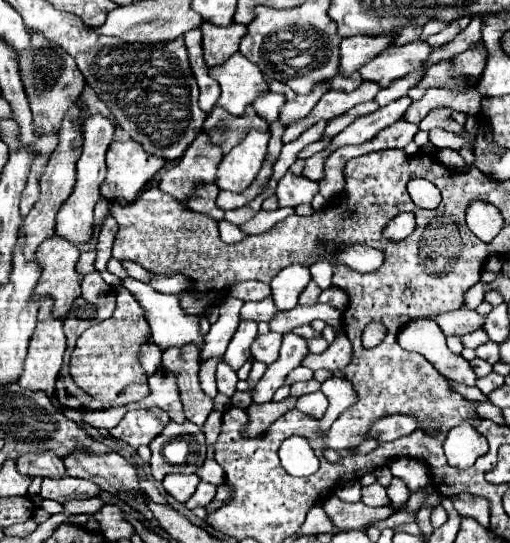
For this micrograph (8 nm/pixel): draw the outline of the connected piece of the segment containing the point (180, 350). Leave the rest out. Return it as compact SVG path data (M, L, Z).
M195 345L167 349L163 351L163 367L177 375L185 417L197 427L203 427L207 415L213 411L213 399L199 383L199 349Z

